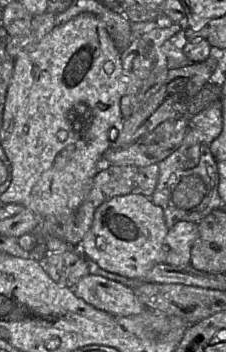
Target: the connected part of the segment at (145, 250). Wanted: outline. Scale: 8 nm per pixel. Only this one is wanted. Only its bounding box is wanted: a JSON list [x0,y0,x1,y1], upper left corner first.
[79,193,168,279]

